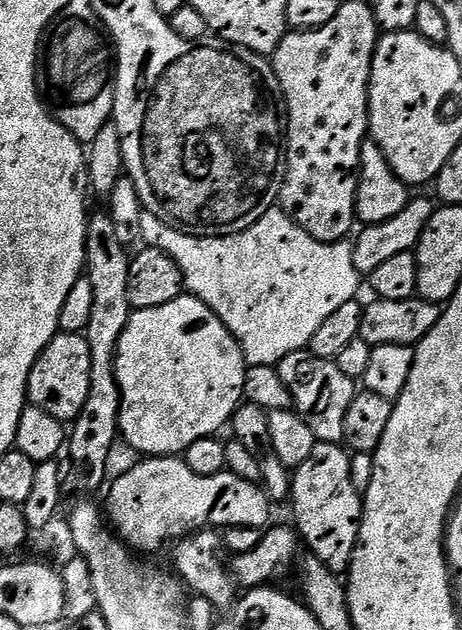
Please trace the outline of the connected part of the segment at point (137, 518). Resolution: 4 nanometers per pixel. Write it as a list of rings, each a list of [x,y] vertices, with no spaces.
[[[144,457],[139,461],[141,463],[136,463],[129,469],[129,471],[122,472],[116,480],[113,478],[111,480],[111,483],[113,482],[112,488],[110,488],[111,483],[107,488],[107,491],[109,490],[108,509],[106,505],[107,518],[110,520],[111,526],[114,528],[116,535],[118,535],[133,552],[160,551],[164,546],[167,548],[173,541],[179,541],[185,538],[189,533],[195,533],[205,529],[227,529],[230,527],[258,527],[264,529],[269,526],[270,520],[268,520],[268,507],[270,508],[270,500],[268,498],[267,491],[264,490],[260,483],[251,483],[250,481],[246,481],[242,477],[232,474],[232,472],[227,469],[219,471],[216,475],[199,475],[198,473],[194,473],[194,469],[190,469],[188,464],[180,457]]]

